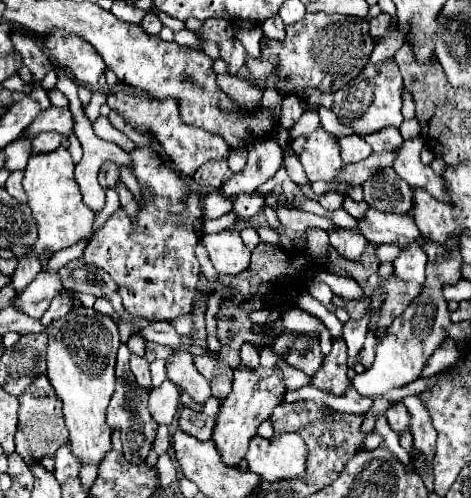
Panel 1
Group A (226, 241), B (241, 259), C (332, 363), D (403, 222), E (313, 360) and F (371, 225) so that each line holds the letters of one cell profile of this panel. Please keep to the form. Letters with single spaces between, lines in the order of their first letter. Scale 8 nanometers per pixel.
A B
C
D F
E

